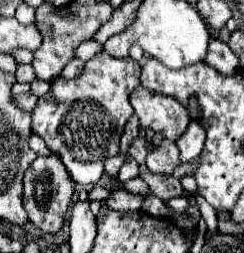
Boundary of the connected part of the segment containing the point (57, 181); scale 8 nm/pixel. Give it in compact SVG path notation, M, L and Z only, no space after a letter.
M52 153L46 157L36 157L24 175L24 209L28 213L30 223L34 227L38 227L42 233L56 235L64 225L66 211L74 197L74 187L76 185L74 185L74 181L70 181L66 167L62 165L58 153Z

